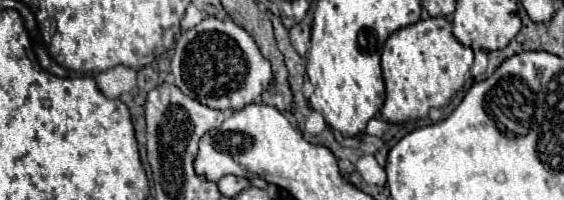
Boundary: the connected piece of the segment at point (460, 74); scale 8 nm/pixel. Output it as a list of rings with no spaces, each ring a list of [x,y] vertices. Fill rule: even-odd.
[[[430,17],[398,29],[382,47],[381,68],[386,83],[386,103],[380,115],[388,123],[418,119],[432,107],[444,107],[464,85],[474,52],[452,35],[452,23],[444,17]]]

